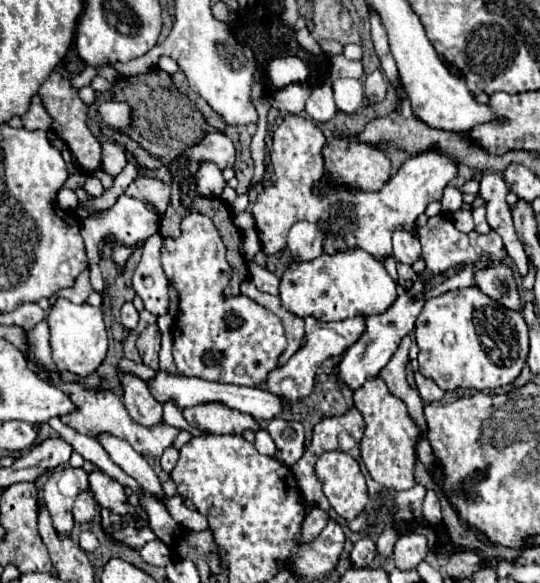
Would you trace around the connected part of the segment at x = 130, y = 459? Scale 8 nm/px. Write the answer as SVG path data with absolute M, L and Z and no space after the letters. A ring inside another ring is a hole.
M103 434L99 436L99 442L101 446L109 452L111 460L129 476L133 476L139 486L151 494L157 494L157 496L163 496L163 488L161 488L161 482L159 478L155 476L153 468L149 466L149 462L131 448L131 444L127 440L121 440L121 438L115 438L115 436L109 436L109 434Z

